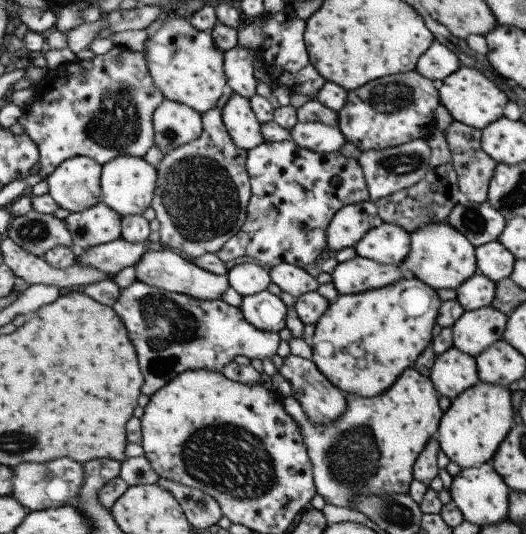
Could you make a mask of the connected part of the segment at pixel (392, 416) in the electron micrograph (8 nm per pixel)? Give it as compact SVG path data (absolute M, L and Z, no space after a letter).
M406 368L387 390L374 397L360 397L344 394L346 408L336 420L328 424L310 422L304 414L302 406L291 397L281 398L283 410L290 420L300 428L308 459L312 466L312 480L315 494L320 495L326 504L335 507L347 507L354 496L370 496L370 494L406 494L412 477L412 466L422 452L428 438L436 435L440 416L438 408L439 395L432 388L428 377L421 376L412 368Z

